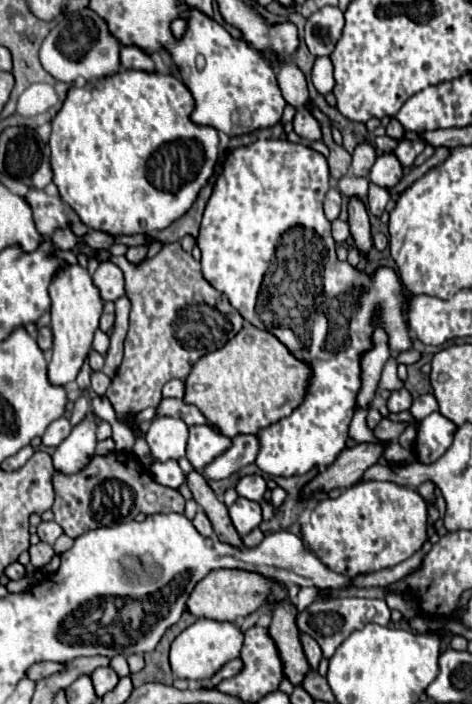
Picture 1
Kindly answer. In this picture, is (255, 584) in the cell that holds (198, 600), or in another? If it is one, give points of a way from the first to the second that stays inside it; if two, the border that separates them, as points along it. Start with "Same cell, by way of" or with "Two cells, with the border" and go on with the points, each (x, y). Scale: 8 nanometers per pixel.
Same cell, by way of (226, 589)

